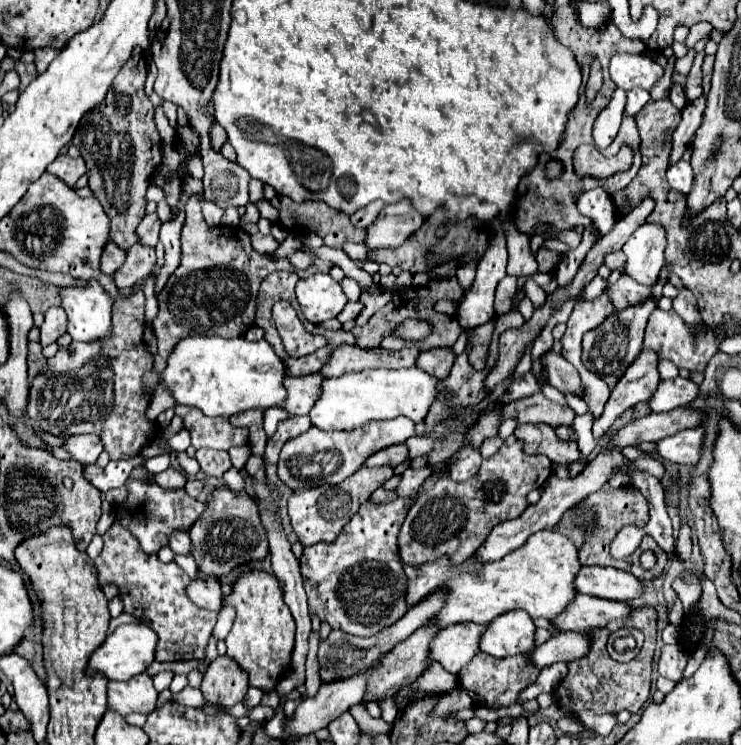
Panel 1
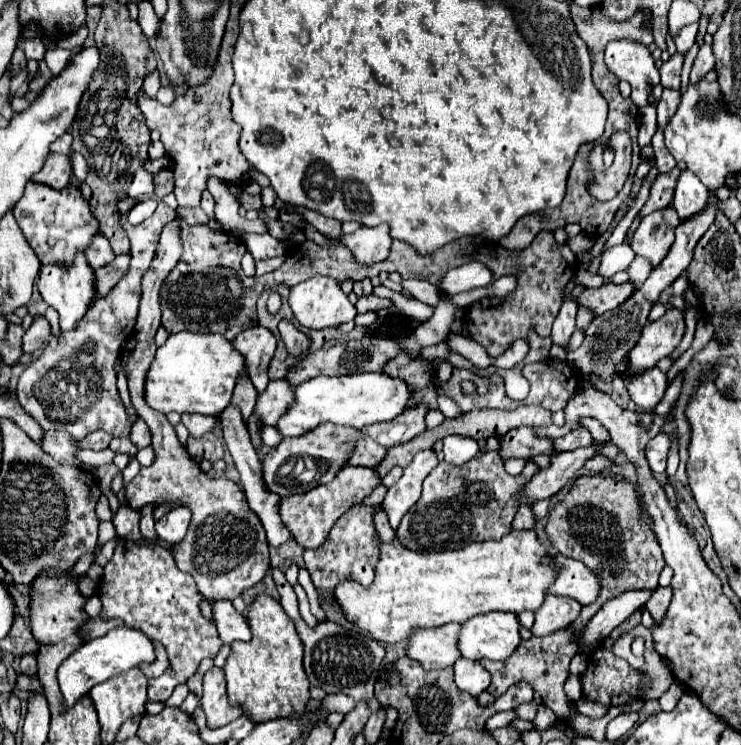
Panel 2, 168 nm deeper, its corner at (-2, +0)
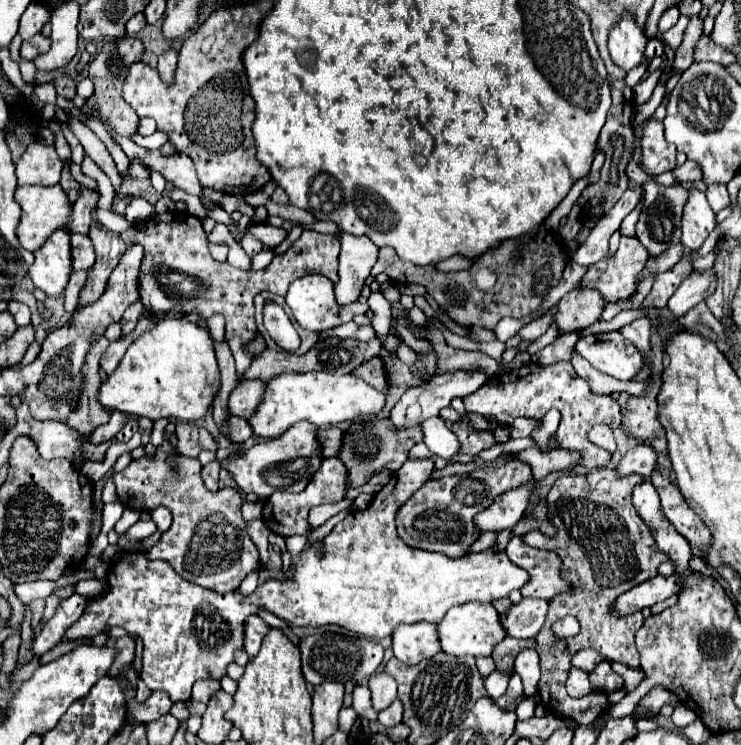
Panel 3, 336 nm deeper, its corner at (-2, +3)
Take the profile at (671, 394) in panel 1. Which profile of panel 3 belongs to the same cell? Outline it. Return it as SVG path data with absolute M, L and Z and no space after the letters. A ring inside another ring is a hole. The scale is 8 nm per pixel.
M600 332L576 342L576 352L596 370L618 380L632 380L642 368L640 350L620 332Z

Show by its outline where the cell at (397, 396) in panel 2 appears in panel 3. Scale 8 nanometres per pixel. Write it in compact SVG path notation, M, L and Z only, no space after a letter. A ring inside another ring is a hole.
M286 372L266 382L256 412L248 418L254 436L276 438L294 422L306 420L316 428L330 428L348 420L376 416L384 408L384 394L358 380L358 376L334 376L326 372Z

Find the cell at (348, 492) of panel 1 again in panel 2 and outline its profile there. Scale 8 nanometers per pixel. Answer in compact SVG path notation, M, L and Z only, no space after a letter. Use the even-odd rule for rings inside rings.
M346 465L340 469L340 475L328 483L328 485L320 485L314 487L308 493L302 495L290 495L284 497L280 503L280 515L284 525L288 527L288 531L294 535L294 539L298 541L300 547L304 549L316 549L320 547L328 535L330 529L334 527L334 523L356 503L362 503L378 485L382 483L382 477L368 469L368 467L354 467L354 465Z

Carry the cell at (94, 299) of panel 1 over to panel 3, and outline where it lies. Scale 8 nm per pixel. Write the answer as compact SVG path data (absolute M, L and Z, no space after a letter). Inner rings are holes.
M56 230L44 246L34 250L34 264L28 268L28 276L36 288L48 296L60 296L68 284L72 272L72 256L68 252L68 232Z

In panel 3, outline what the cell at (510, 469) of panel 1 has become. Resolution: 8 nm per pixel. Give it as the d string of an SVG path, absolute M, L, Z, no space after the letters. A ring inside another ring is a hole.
M508 462L506 466L500 466L496 470L474 470L468 474L428 480L396 512L398 538L412 548L460 558L468 552L470 544L478 538L478 536L472 536L474 516L486 510L496 496L512 488L526 486L528 482L532 482L532 472L526 462Z

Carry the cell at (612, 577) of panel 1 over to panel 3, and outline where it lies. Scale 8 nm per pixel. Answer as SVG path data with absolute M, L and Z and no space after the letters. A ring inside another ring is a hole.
M514 536L506 546L506 556L512 564L526 570L530 574L524 588L520 588L522 596L552 600L552 596L566 592L568 584L560 578L560 558L554 552L544 552L538 548L528 548L522 544L518 536Z

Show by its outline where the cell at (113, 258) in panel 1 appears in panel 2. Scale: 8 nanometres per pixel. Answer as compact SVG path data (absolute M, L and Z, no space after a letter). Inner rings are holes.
M96 235L96 239L92 239L92 243L88 245L86 259L92 269L100 269L100 267L108 265L114 257L116 257L116 253L112 251L110 241L104 235Z

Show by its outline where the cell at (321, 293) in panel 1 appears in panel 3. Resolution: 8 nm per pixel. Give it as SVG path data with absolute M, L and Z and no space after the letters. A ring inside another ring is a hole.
M308 274L290 284L286 304L302 328L322 332L354 318L350 308L340 308L336 304L332 288L334 284L320 274Z

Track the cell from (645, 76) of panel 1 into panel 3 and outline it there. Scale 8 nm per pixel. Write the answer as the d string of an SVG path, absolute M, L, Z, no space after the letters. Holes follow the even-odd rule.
M622 12L620 20L612 26L608 34L608 48L610 56L616 66L624 68L626 72L638 66L644 60L644 48L648 38L636 24L630 12Z

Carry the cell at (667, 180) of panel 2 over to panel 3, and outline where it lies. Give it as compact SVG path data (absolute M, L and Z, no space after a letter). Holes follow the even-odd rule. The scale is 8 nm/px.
M686 160L682 166L678 166L678 168L674 170L674 174L676 174L676 178L678 178L680 182L686 182L686 180L702 180L702 170L700 170L700 166L698 166L696 162L692 162L692 160Z

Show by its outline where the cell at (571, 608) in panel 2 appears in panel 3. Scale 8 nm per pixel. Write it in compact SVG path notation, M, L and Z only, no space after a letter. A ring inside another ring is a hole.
M522 598L522 602L512 604L506 614L500 614L500 624L506 636L532 638L542 628L546 612L548 602L536 598Z

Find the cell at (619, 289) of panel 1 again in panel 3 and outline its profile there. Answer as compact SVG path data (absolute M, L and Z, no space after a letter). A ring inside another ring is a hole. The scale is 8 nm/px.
M574 288L558 302L556 308L558 308L556 312L558 330L574 332L594 324L600 318L604 310L604 300L600 300L600 296L596 296L596 292L592 290Z

